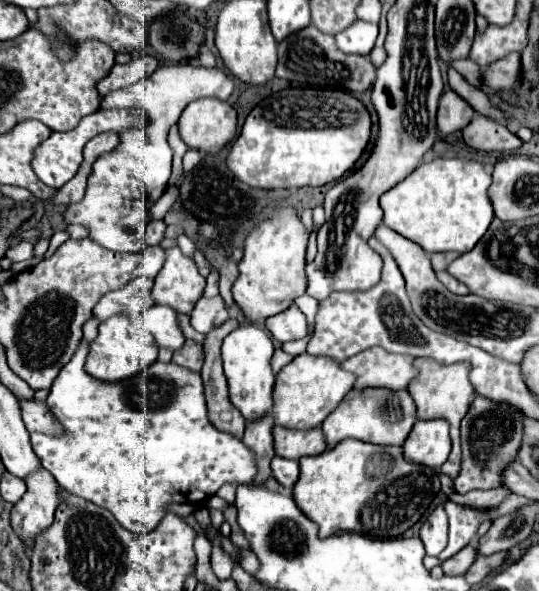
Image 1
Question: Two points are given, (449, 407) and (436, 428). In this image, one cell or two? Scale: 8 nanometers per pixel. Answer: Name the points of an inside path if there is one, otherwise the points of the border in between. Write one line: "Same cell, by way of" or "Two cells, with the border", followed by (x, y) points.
Two cells, with the border (418, 420), (441, 418), (449, 422), (452, 451), (447, 461), (441, 465), (439, 470)

